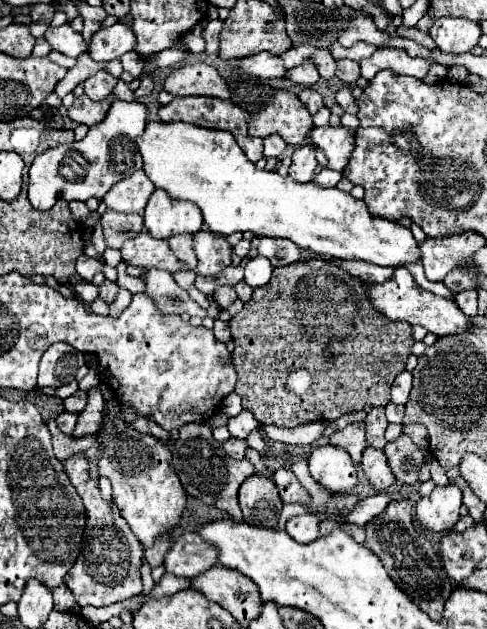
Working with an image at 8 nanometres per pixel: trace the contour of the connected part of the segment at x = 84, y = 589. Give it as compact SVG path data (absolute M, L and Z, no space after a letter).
M74 455L64 463L66 475L70 477L72 485L80 493L84 507L86 507L86 529L84 529L84 541L82 541L82 553L78 561L74 563L72 571L68 573L66 585L74 593L80 607L94 605L104 607L122 599L128 599L132 595L138 595L142 591L142 579L140 579L140 563L142 563L142 543L136 539L136 535L124 527L116 529L112 521L124 521L116 505L108 505L100 497L98 481L90 479L88 475L88 459L84 455Z

